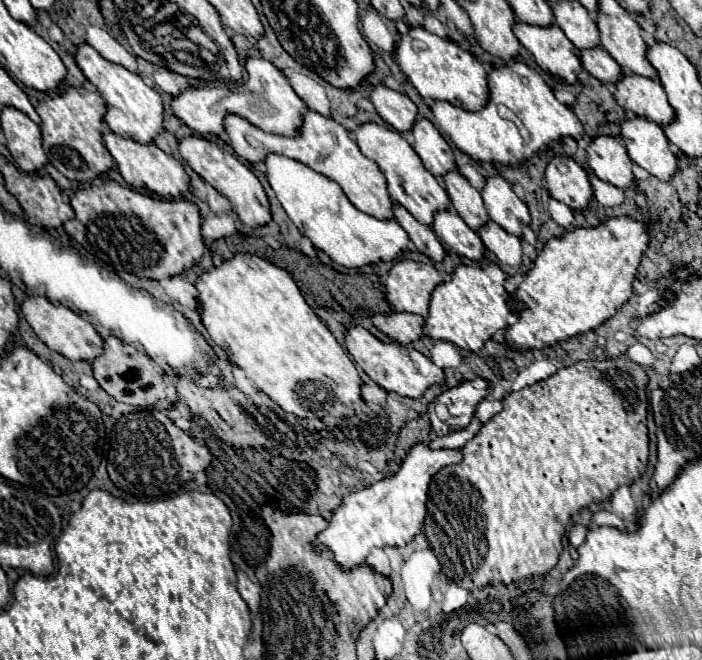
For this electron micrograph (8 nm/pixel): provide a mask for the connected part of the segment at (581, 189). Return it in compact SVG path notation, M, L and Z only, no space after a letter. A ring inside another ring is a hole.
M557 155L549 161L545 181L551 197L567 203L571 209L585 209L591 201L591 185L585 169L567 155Z

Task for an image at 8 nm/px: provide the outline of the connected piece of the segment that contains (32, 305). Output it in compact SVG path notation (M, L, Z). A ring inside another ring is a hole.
M25 297L25 301L21 303L21 313L27 319L27 323L33 327L37 337L49 349L65 355L67 359L71 359L71 361L79 361L79 359L91 361L101 353L101 347L103 347L101 335L93 329L93 325L89 321L85 321L81 315L73 313L65 305L51 303L45 297Z

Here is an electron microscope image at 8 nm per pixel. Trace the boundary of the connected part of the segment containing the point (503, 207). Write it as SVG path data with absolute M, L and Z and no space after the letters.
M501 175L487 177L485 187L481 189L481 197L485 201L489 217L507 233L521 237L521 229L531 221L529 209Z

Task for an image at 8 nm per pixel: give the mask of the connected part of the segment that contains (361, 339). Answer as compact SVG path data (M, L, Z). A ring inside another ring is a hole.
M347 325L345 331L345 347L357 361L357 365L383 389L403 395L403 397L421 397L427 387L435 383L443 383L443 369L439 369L435 363L431 363L423 353L417 349L405 347L397 341L381 341L373 333L369 333L361 325Z

